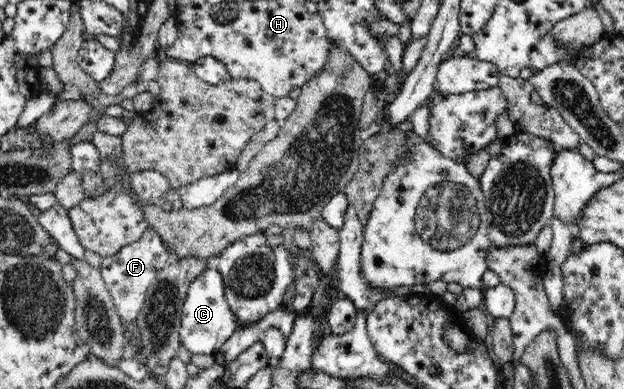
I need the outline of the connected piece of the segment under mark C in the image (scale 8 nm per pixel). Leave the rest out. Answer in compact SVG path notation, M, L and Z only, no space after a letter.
M212 259L205 271L190 283L181 312L180 342L191 354L213 355L239 327L238 319L225 297L218 259Z

